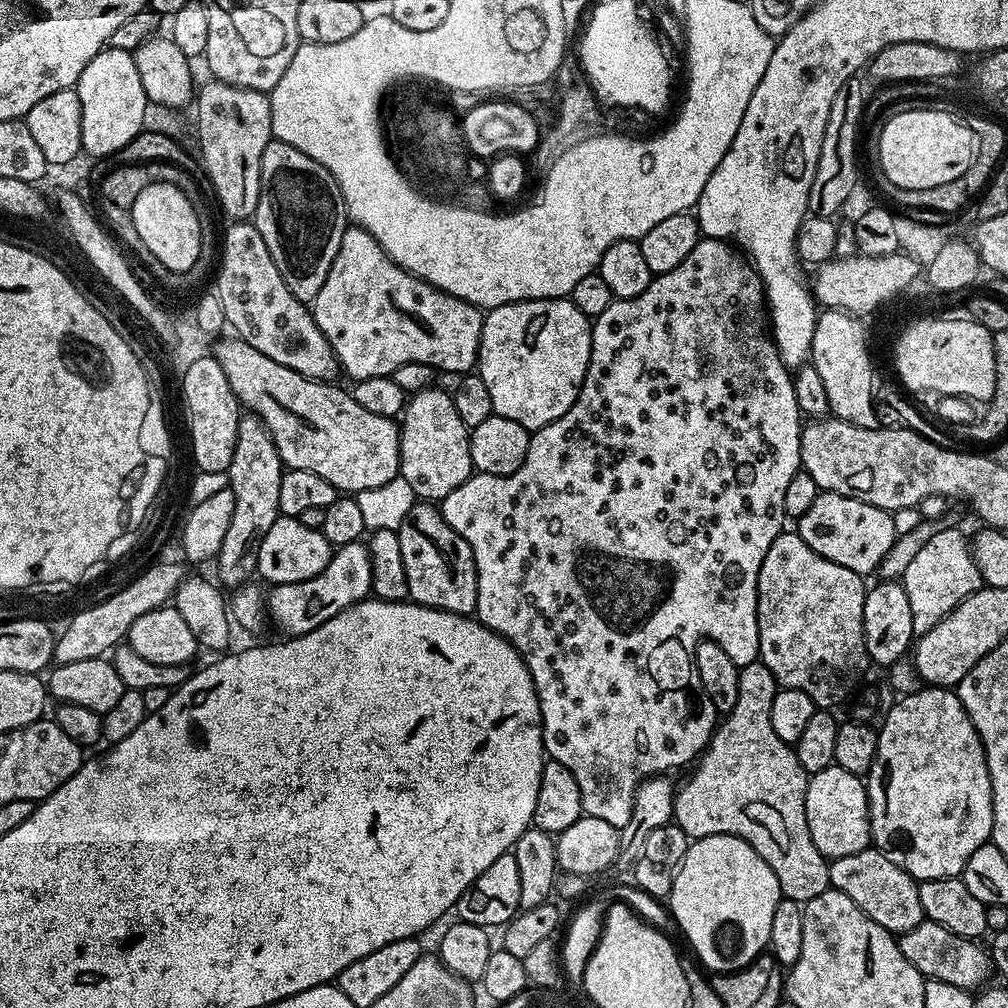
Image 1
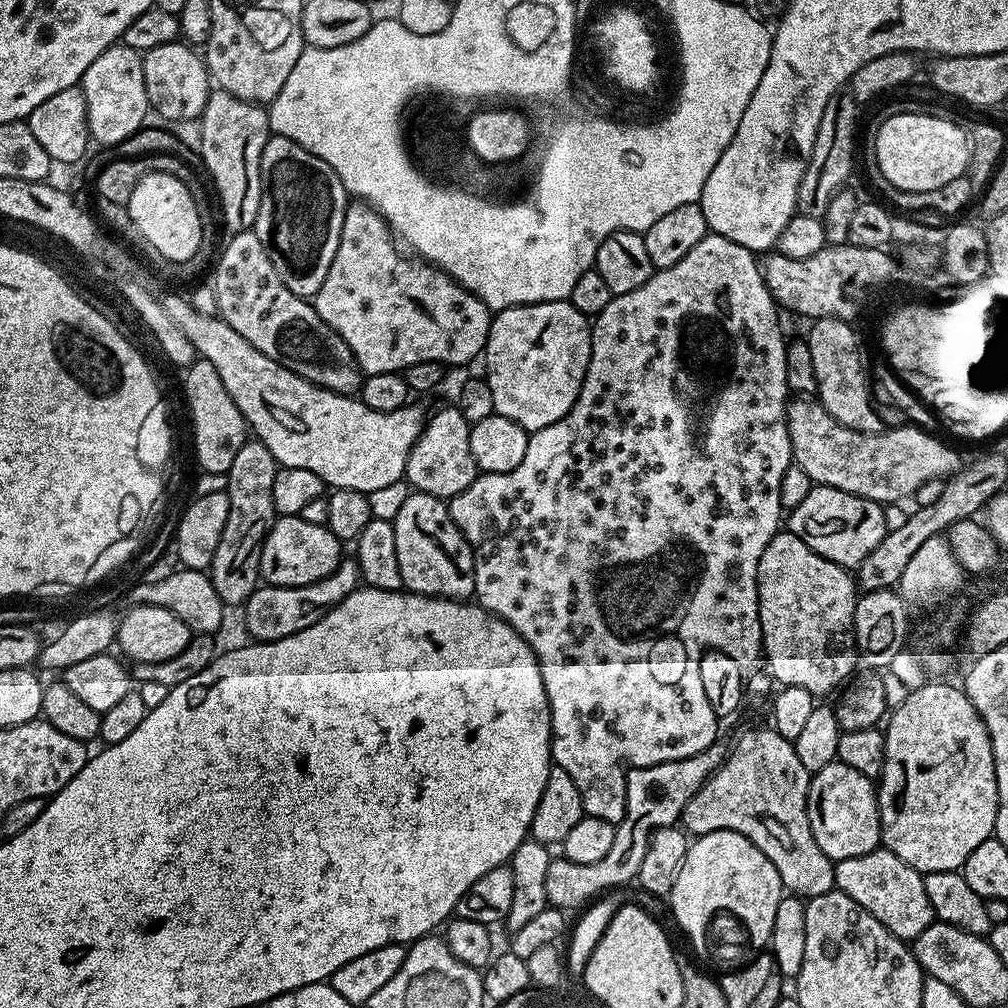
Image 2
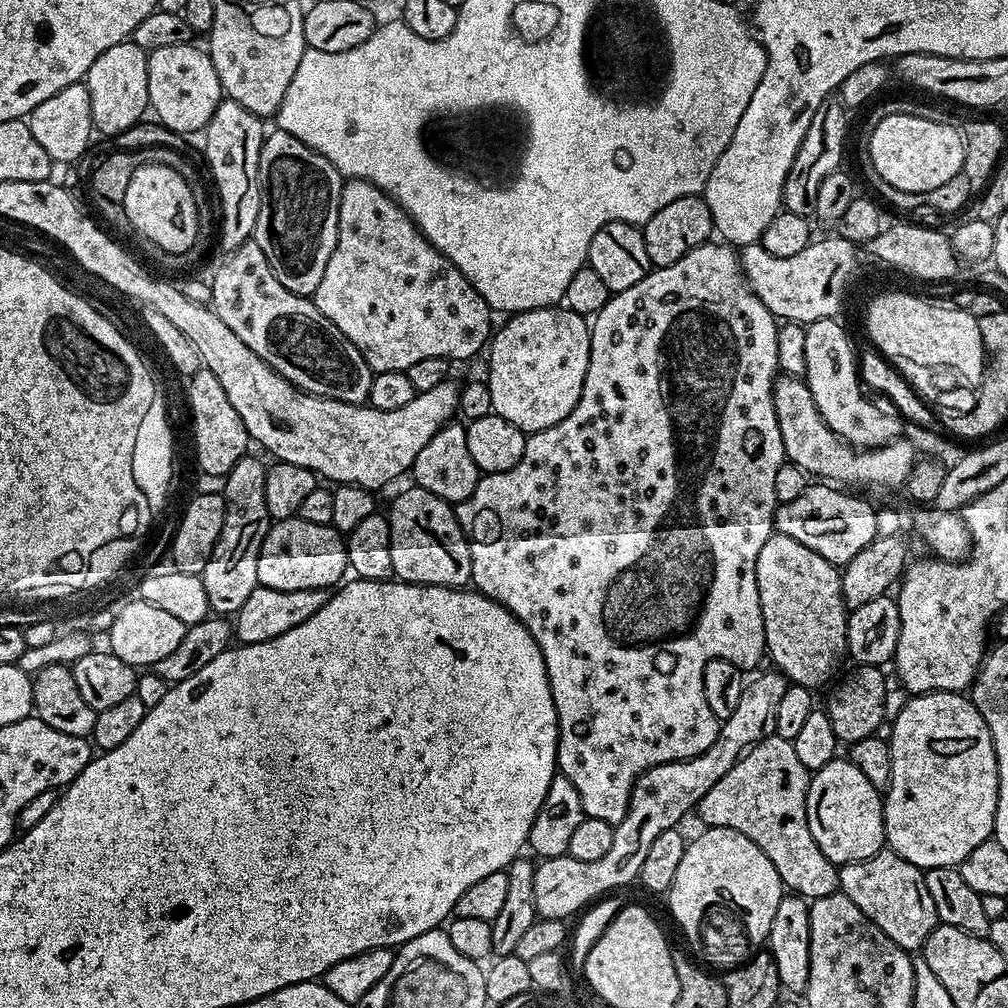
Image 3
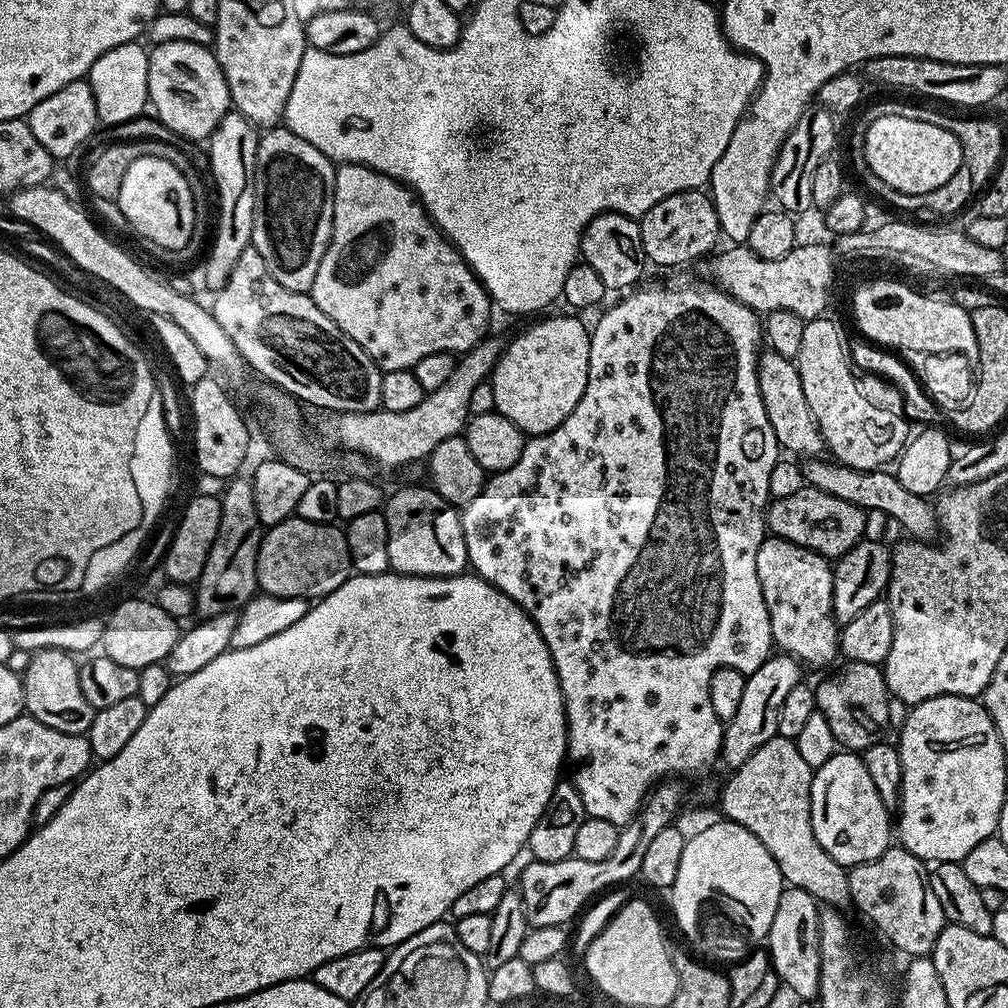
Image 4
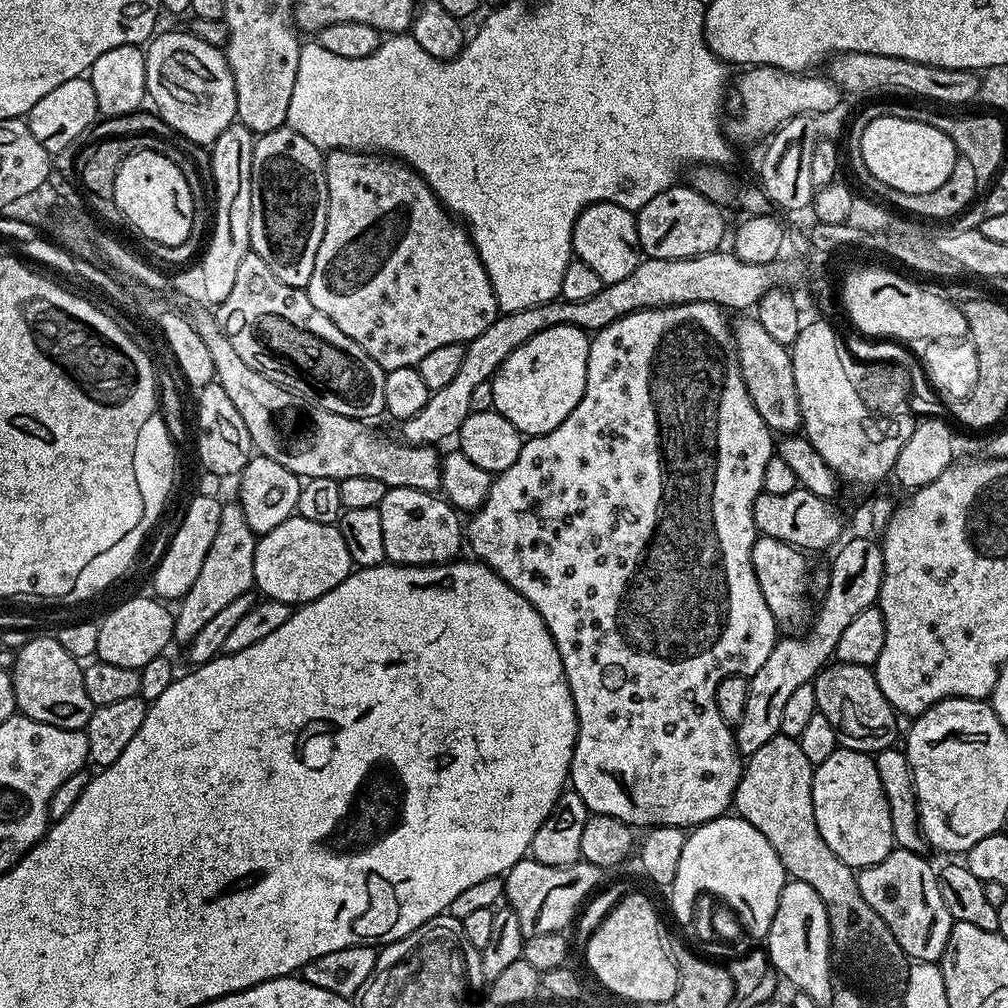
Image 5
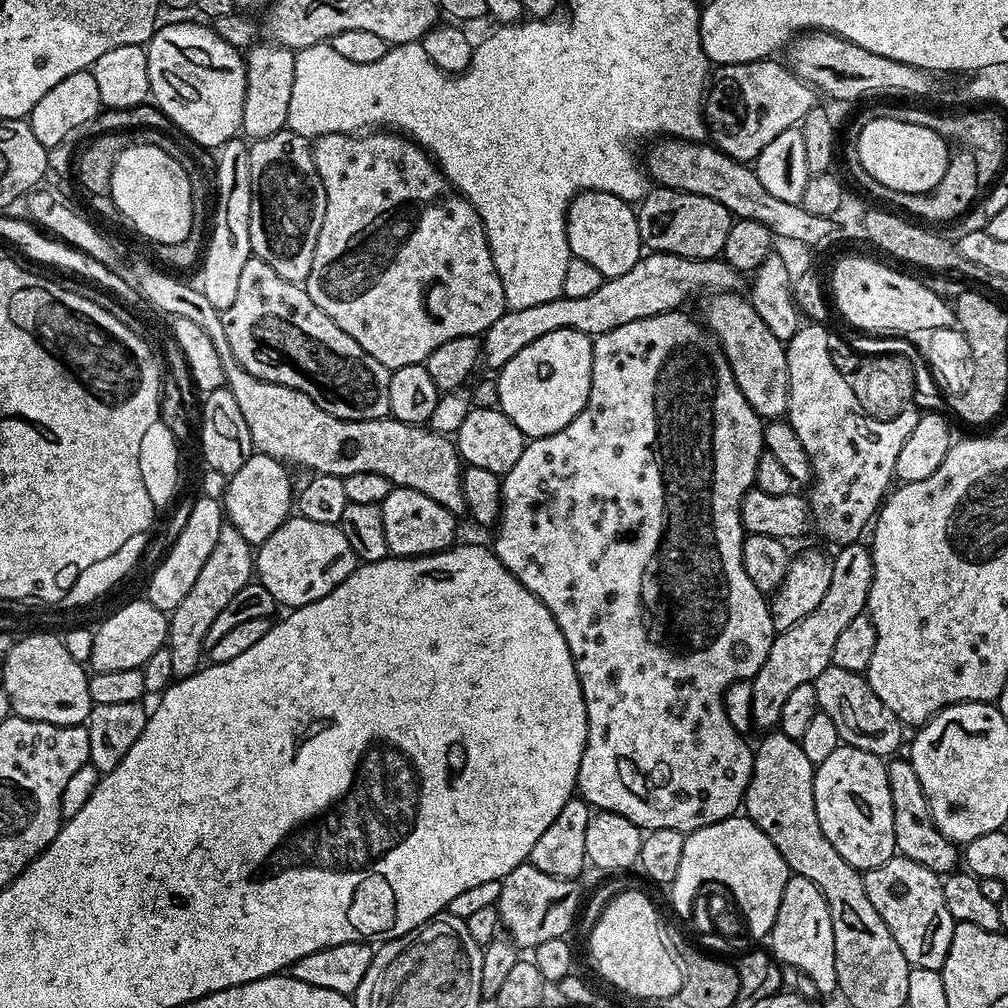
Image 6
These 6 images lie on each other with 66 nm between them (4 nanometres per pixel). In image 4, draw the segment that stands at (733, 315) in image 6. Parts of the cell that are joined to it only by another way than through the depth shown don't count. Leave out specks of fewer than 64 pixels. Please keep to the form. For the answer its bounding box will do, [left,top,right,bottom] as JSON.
[756,350,825,458]

